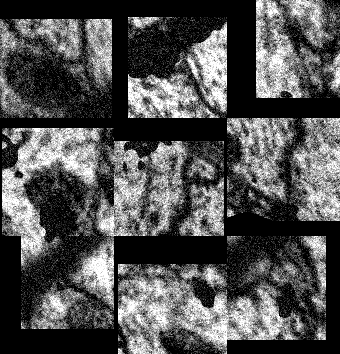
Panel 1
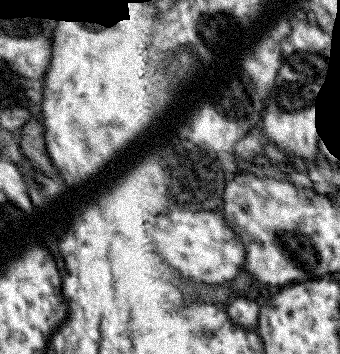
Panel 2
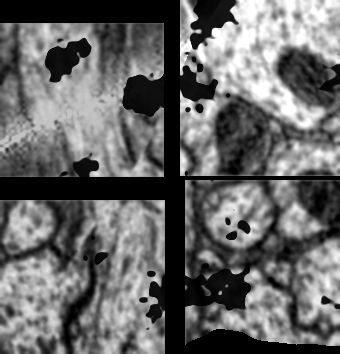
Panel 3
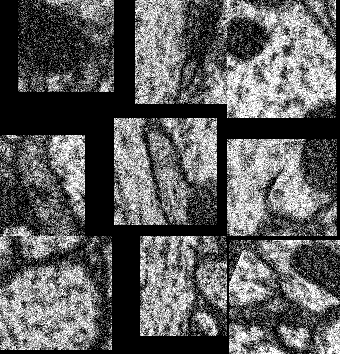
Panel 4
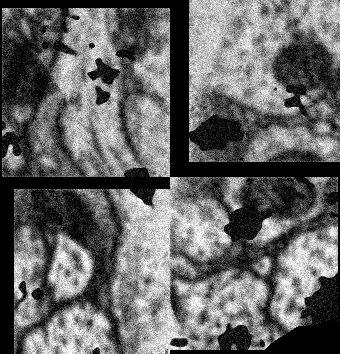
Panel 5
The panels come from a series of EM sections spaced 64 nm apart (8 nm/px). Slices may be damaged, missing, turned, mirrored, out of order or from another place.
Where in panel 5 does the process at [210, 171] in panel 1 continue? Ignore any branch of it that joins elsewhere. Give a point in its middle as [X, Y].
[180, 265]

